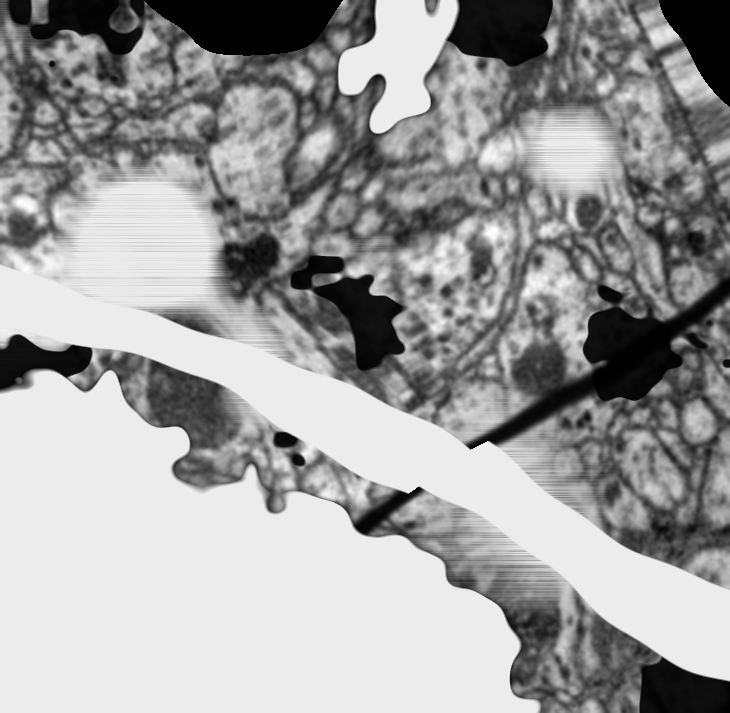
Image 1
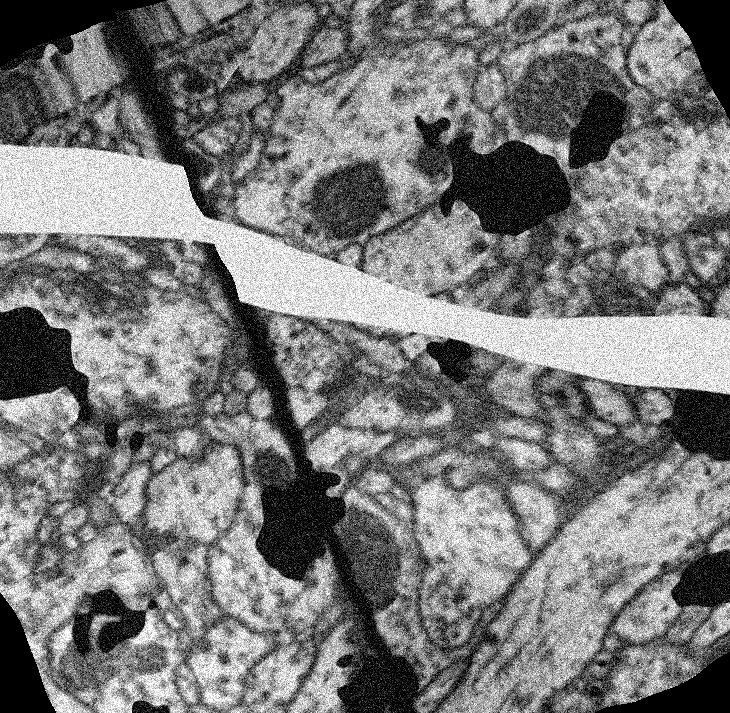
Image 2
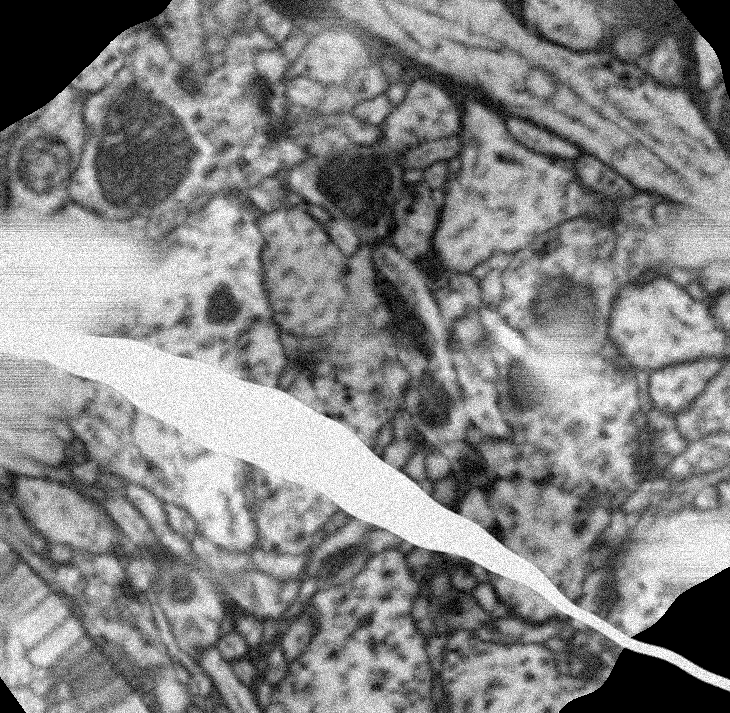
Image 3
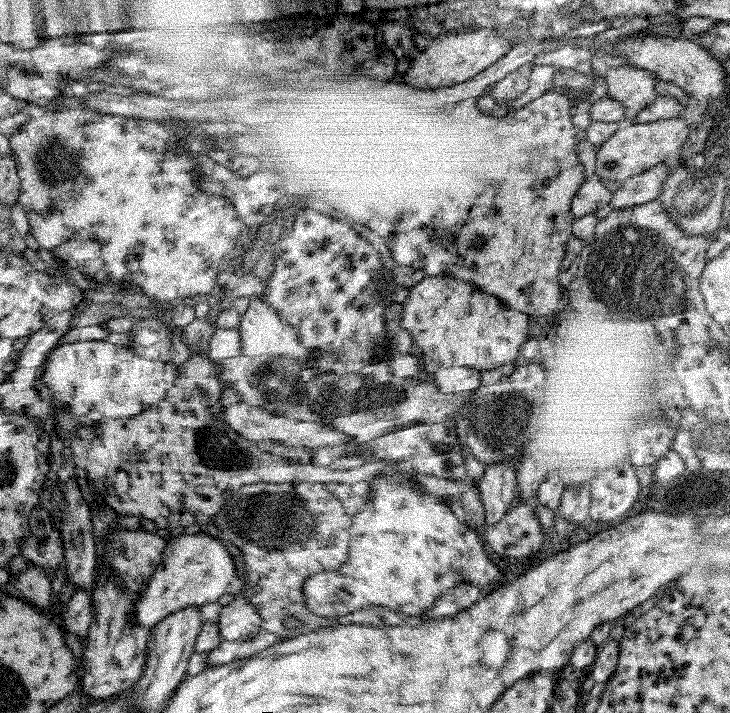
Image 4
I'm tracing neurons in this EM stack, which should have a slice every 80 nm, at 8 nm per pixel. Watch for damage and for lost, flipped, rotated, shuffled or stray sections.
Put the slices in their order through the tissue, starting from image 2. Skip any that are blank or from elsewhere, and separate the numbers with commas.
2, 1, 4, 3

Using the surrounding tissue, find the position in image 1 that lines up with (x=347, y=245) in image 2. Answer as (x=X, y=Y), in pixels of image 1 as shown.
(x=500, y=366)

